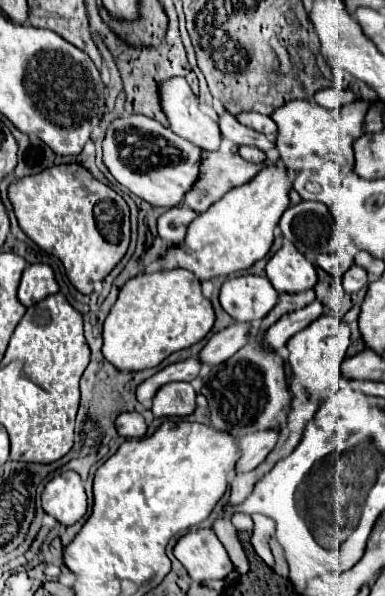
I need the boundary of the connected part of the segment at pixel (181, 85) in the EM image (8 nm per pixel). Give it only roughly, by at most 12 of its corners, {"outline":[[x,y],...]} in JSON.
{"outline":[[180,76],[162,82],[162,112],[170,130],[218,150],[220,128]]}

